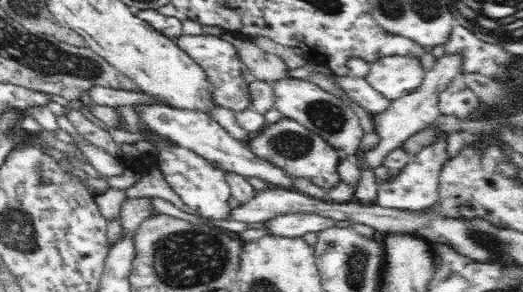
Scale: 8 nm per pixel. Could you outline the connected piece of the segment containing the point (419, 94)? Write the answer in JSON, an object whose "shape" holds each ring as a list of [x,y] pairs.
{"shape":[[[442,53],[434,62],[432,68],[426,69],[426,74],[422,84],[410,93],[395,98],[390,104],[388,111],[374,115],[374,125],[376,133],[380,137],[380,142],[367,153],[364,161],[358,163],[358,168],[364,165],[378,167],[383,164],[384,158],[388,152],[394,148],[400,148],[410,136],[434,126],[436,118],[441,114],[437,107],[437,94],[445,89],[445,86],[454,78],[458,78],[463,71],[464,55],[462,53]]]}

